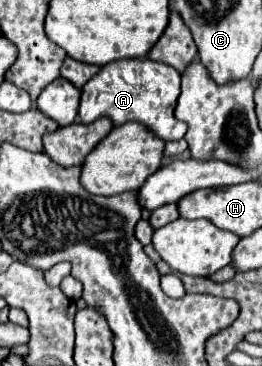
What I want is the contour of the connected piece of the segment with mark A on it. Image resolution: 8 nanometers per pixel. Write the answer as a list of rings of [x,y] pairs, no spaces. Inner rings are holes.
[[[148,57],[122,59],[104,65],[84,87],[78,119],[82,123],[92,123],[98,117],[110,117],[114,125],[126,121],[138,121],[152,129],[164,141],[178,141],[186,133],[186,123],[174,117],[176,99],[180,95],[180,73],[164,63],[152,61]]]

